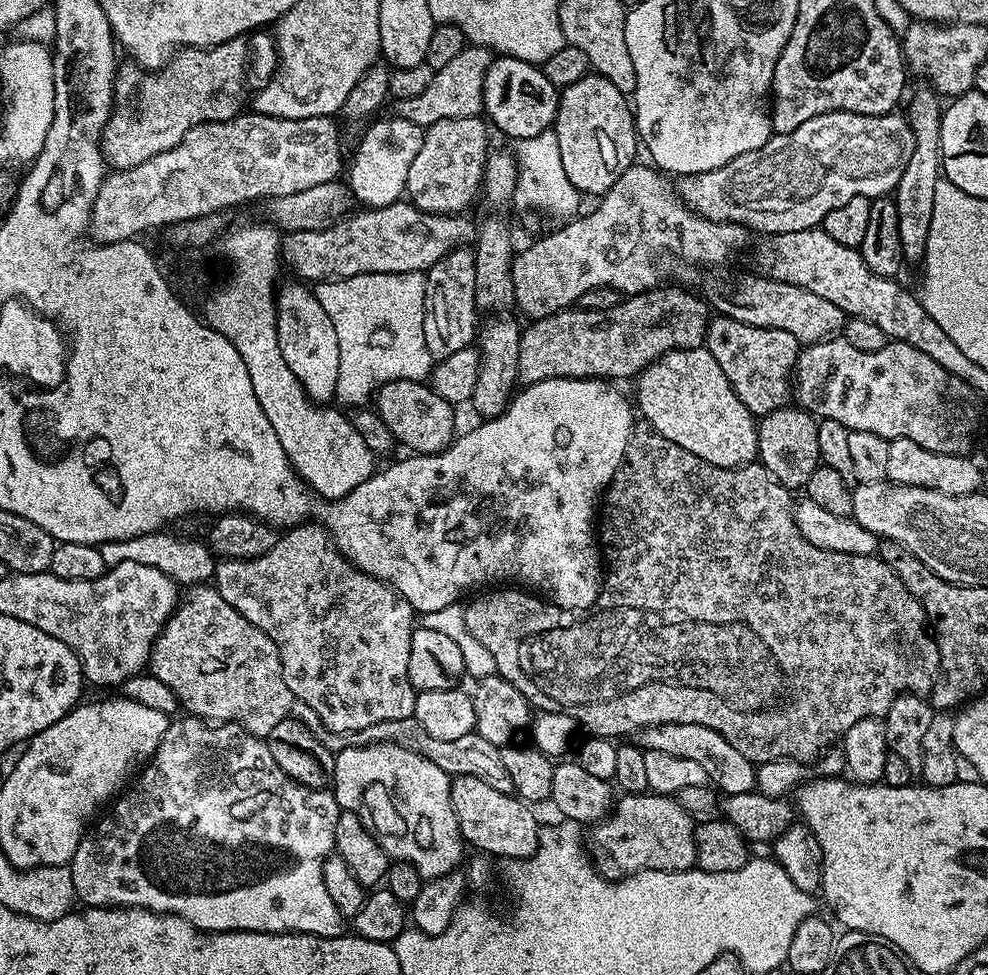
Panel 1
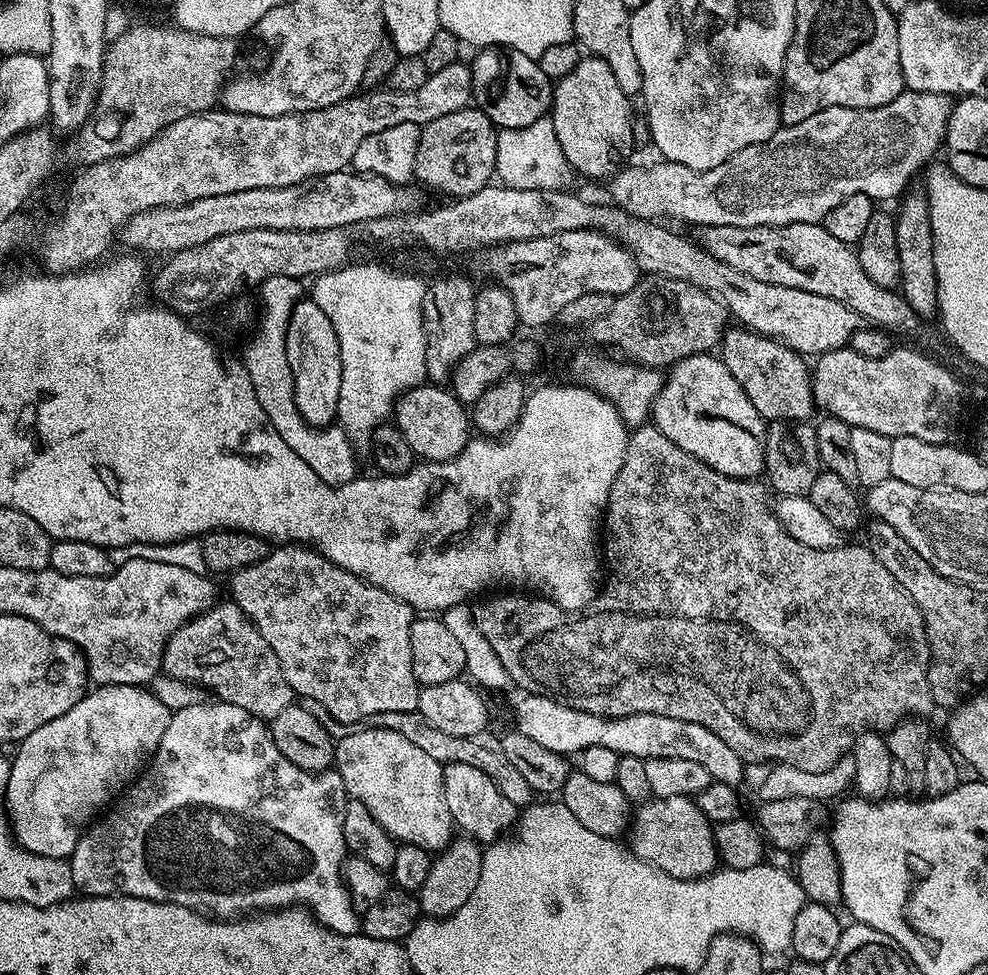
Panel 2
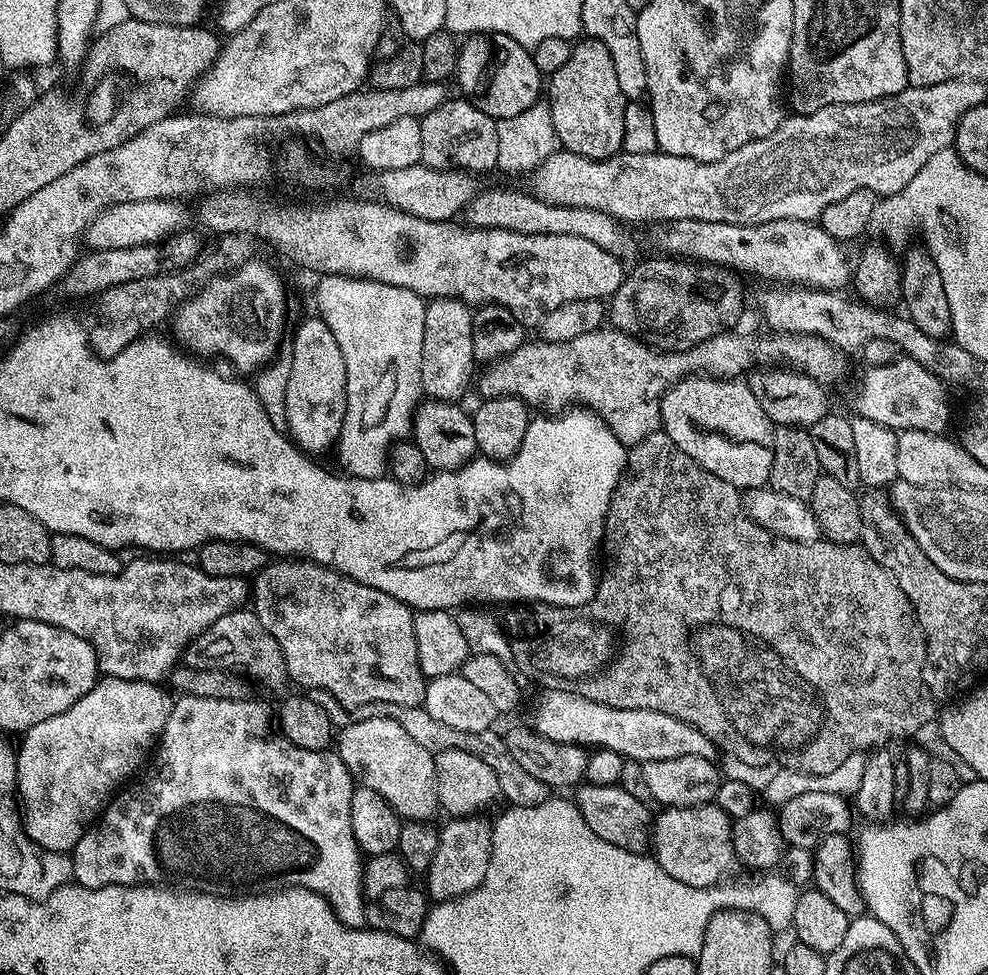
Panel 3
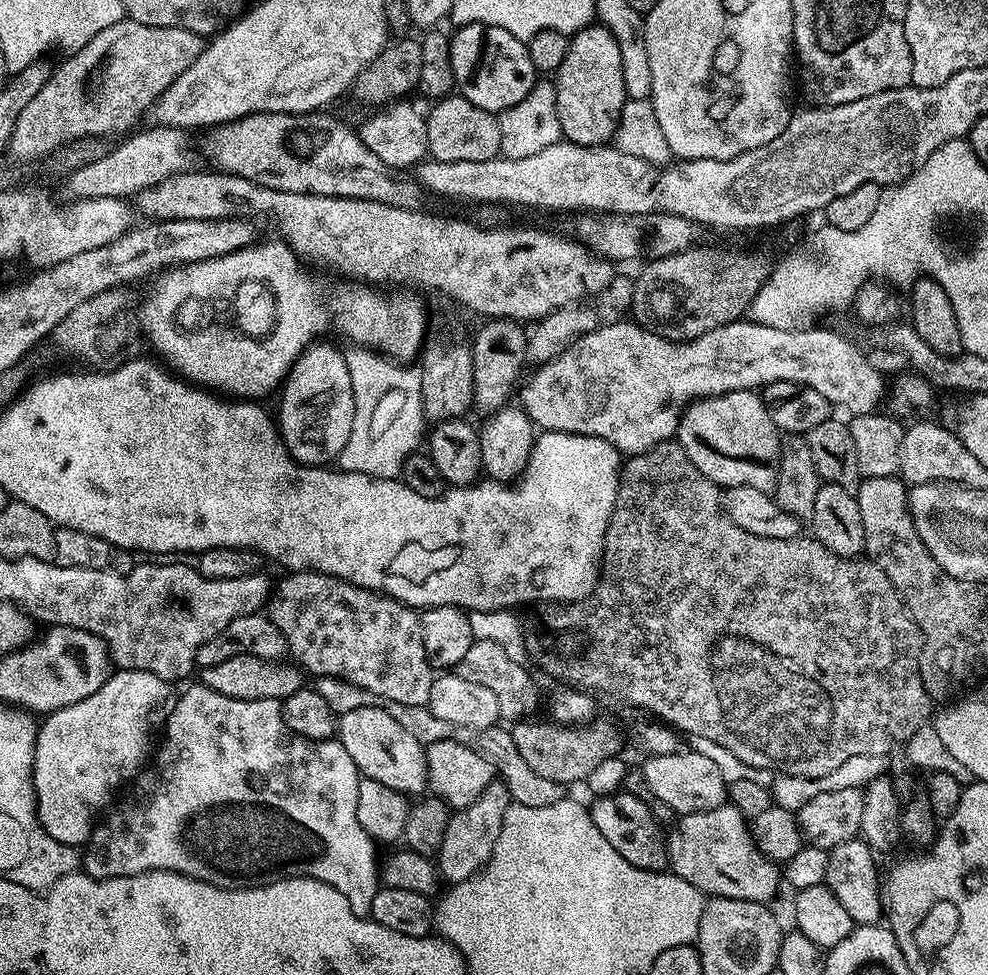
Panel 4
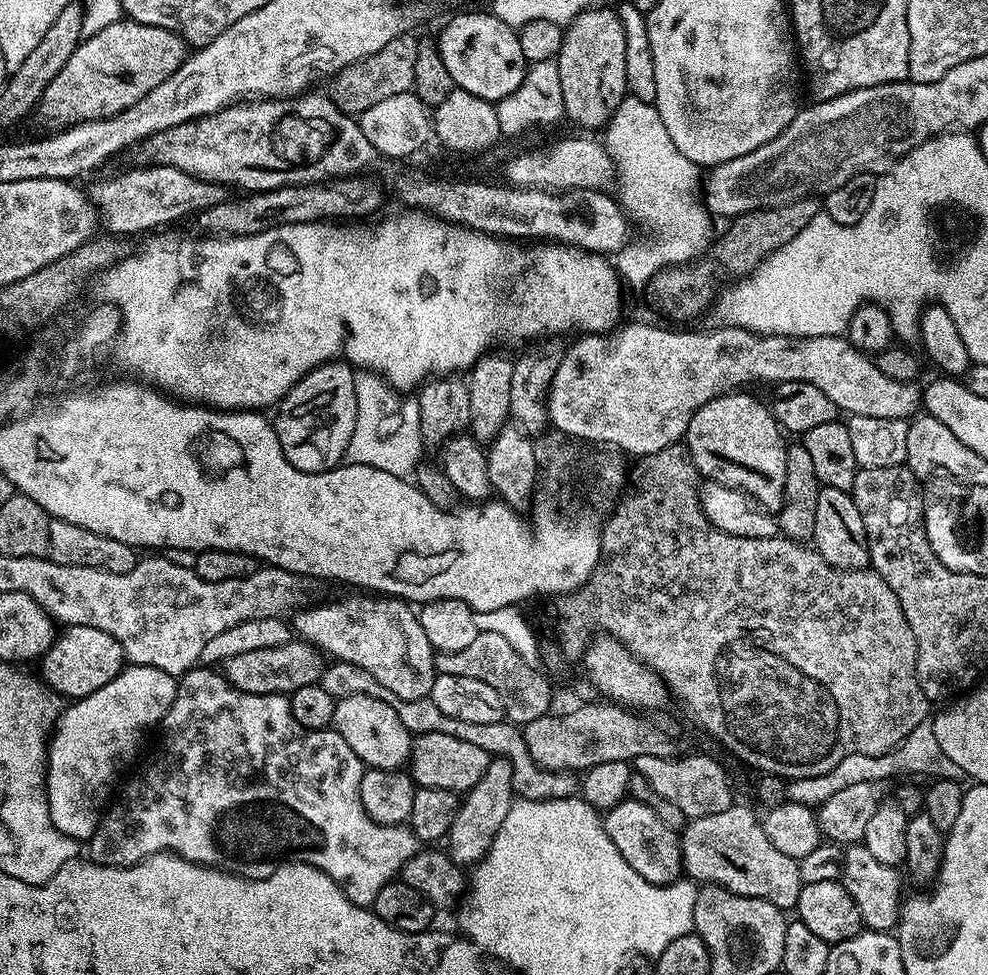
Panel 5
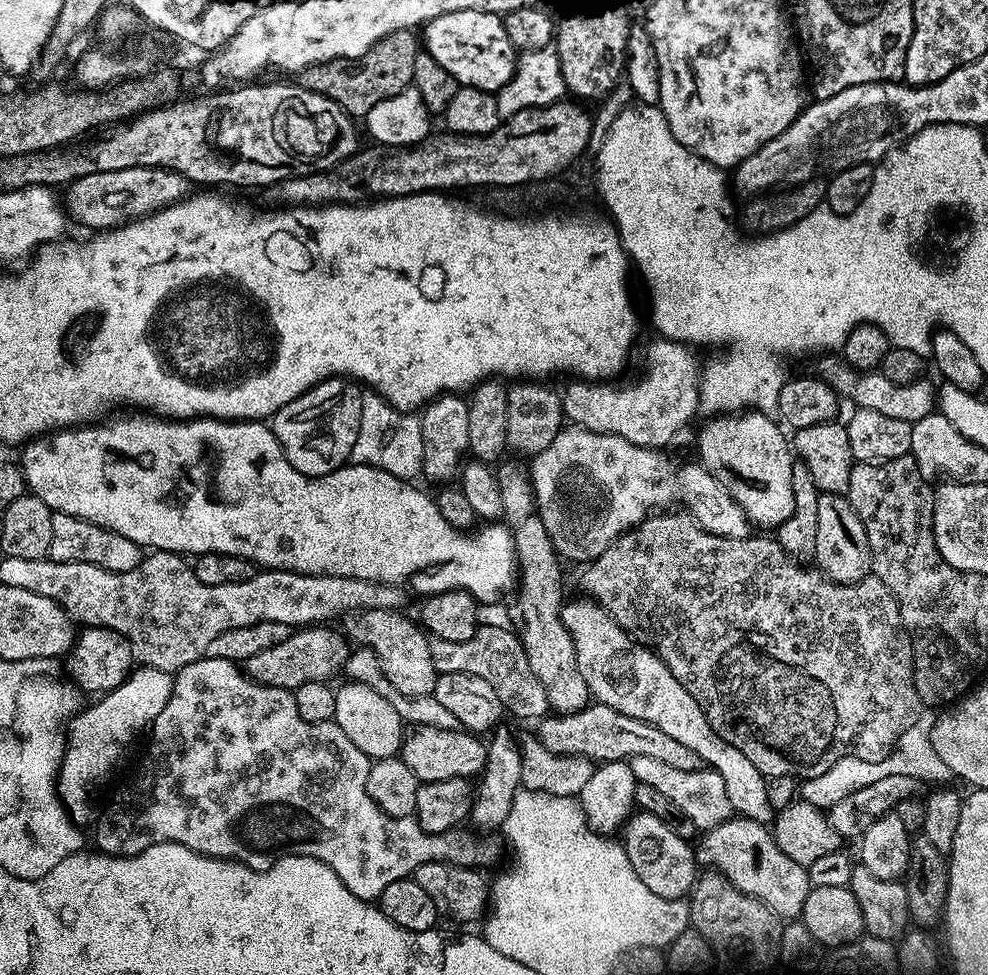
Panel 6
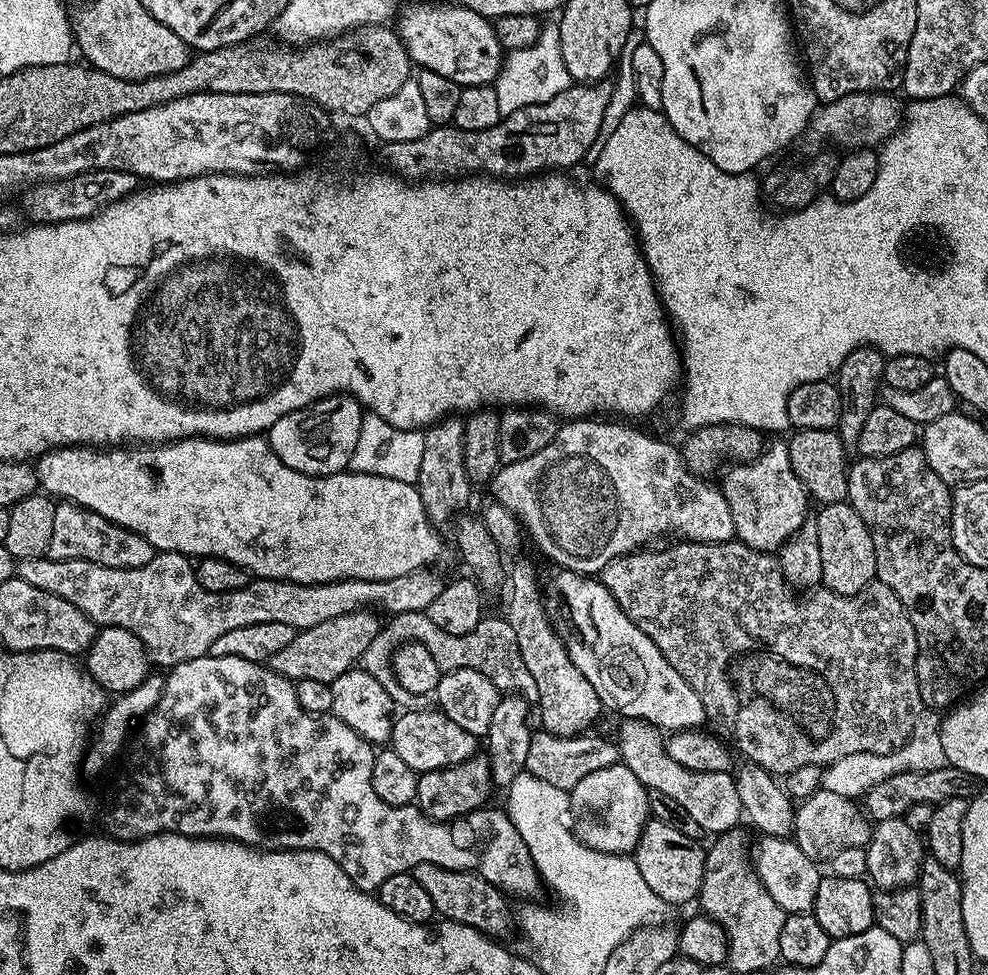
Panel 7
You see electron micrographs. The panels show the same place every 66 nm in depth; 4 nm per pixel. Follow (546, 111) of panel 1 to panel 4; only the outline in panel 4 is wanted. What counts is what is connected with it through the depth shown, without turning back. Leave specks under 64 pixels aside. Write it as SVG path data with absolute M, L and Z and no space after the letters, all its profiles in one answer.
M461 24L451 33L450 62L454 66L454 78L459 95L465 96L474 106L487 112L502 113L510 106L518 106L526 94L536 85L538 73L534 62L530 62L528 45L525 41L514 38L510 30L490 28L486 24Z

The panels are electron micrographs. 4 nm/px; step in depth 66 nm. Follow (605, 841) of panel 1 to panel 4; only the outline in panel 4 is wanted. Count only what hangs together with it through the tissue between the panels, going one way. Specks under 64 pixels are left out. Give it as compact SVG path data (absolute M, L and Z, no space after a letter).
M725 802L714 810L685 813L673 826L665 839L669 869L706 896L769 903L782 886L779 865L760 853L749 821L733 804Z

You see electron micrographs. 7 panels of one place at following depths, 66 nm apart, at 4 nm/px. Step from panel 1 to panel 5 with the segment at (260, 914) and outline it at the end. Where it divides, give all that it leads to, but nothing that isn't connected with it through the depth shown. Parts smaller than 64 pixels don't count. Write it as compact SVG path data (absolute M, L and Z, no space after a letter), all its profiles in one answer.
M197 666L185 672L179 677L176 686L176 697L170 706L170 710L164 716L162 721L162 729L164 733L160 736L160 749L156 752L152 764L148 764L128 785L124 788L124 793L120 797L117 795L111 801L110 807L101 815L100 825L94 830L91 840L87 841L86 852L93 864L105 864L106 866L114 866L115 868L132 868L138 862L142 862L146 857L153 856L159 852L173 852L175 856L180 856L184 860L189 860L195 864L201 864L203 868L219 868L221 872L231 872L234 876L245 876L248 880L261 880L266 870L277 867L278 862L291 862L293 864L309 864L318 870L322 870L332 881L340 887L346 894L346 898L350 898L350 902L354 902L360 908L366 908L372 905L374 898L378 898L378 890L382 890L382 886L393 883L399 877L400 872L404 868L406 862L410 862L410 858L414 858L414 854L418 851L418 841L416 835L413 834L411 827L404 824L379 824L370 818L370 814L366 814L366 810L362 806L362 798L360 797L360 783L364 777L366 766L358 758L358 754L354 754L354 750L350 750L350 746L346 746L346 738L342 738L342 734L338 734L336 729L329 726L326 728L307 728L302 726L292 717L290 710L290 702L287 696L275 696L274 694L246 694L242 690L238 690L233 684L229 684L219 671L213 670L208 666Z

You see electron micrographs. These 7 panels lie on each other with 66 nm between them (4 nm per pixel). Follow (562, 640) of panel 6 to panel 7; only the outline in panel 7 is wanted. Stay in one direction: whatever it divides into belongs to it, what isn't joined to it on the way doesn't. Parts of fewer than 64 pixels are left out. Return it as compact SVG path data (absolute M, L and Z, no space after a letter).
M528 564L511 565L510 575L506 580L508 588L508 612L506 619L510 626L514 626L514 635L518 637L518 646L522 650L522 662L526 662L526 670L534 677L534 686L538 686L538 694L535 703L540 704L540 720L543 731L552 732L556 736L574 736L583 733L591 726L592 722L602 713L602 705L594 686L586 682L586 674L574 666L562 638L558 638L553 621L544 613L544 596L540 593L540 580L536 577L536 572Z

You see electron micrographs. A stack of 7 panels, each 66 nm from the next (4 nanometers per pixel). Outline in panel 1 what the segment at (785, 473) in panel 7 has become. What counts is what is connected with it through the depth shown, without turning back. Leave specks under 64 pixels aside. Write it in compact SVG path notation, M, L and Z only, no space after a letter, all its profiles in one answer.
M707 347L683 348L658 357L640 373L635 384L634 400L638 405L639 415L641 412L648 419L645 420L647 427L662 434L662 438L678 442L682 450L690 450L690 454L698 454L698 458L719 468L741 468L743 464L753 463L757 459L757 417L753 416L750 410L746 410L742 398L734 394L726 374L722 374L722 366L714 362L714 354L710 354Z

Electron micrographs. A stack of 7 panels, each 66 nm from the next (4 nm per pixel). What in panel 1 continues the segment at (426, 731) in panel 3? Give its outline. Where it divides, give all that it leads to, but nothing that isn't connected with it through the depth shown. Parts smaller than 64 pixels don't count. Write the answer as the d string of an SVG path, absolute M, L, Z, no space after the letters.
M413 718L395 720L394 722L378 722L358 733L358 740L361 744L378 744L381 742L397 744L422 754L430 762L434 762L434 766L438 766L438 770L442 770L449 778L453 776L477 776L482 778L482 782L494 786L494 790L499 792L513 791L510 773L506 771L506 766L502 766L500 748L495 746L493 742L488 742L477 731L462 734L462 738L453 738L451 742L442 742L438 738L430 738L430 734L426 734L426 730L422 730L419 722Z

